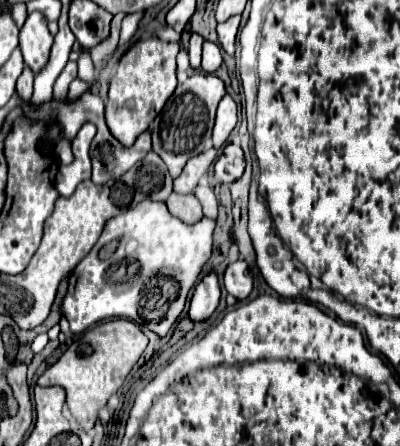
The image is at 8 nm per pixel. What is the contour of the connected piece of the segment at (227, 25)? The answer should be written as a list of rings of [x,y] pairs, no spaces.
[[[232,16],[226,22],[218,24],[218,40],[220,46],[232,56],[234,54],[234,42],[236,42],[236,32],[240,26],[240,16]]]

